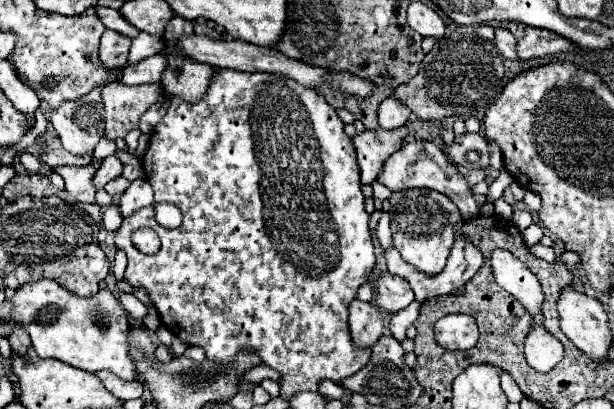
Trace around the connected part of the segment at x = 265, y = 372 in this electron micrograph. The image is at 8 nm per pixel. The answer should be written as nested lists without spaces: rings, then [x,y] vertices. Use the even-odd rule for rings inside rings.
[[[261,364],[259,366],[256,366],[255,368],[252,368],[251,370],[249,370],[249,372],[246,372],[243,375],[242,382],[260,384],[263,379],[272,379],[278,381],[280,377],[281,374],[278,371],[265,366],[264,364]]]

